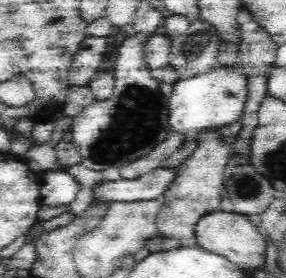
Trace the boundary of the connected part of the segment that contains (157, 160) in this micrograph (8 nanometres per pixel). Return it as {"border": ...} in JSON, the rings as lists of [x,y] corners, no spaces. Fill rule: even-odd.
{"border":[[[168,134],[168,138],[152,150],[152,154],[148,154],[146,158],[140,158],[138,162],[122,166],[120,168],[122,180],[132,182],[132,180],[138,180],[138,178],[154,172],[154,170],[160,170],[160,166],[164,164],[164,160],[168,160],[172,154],[176,154],[182,148],[182,144],[186,142],[186,138],[188,136],[184,136],[184,134]]]}

